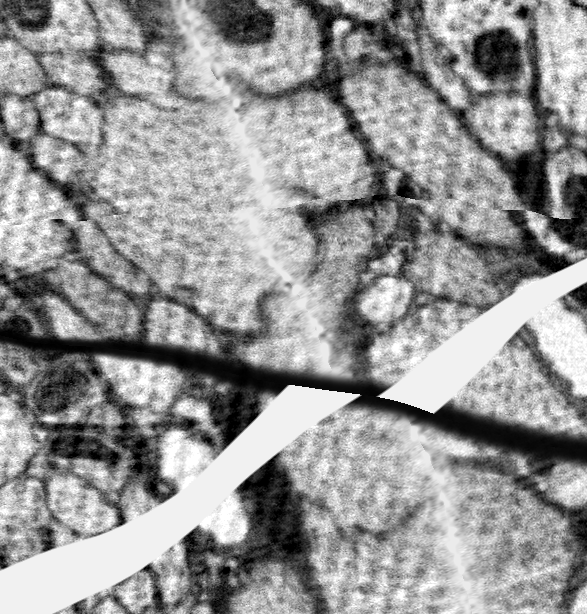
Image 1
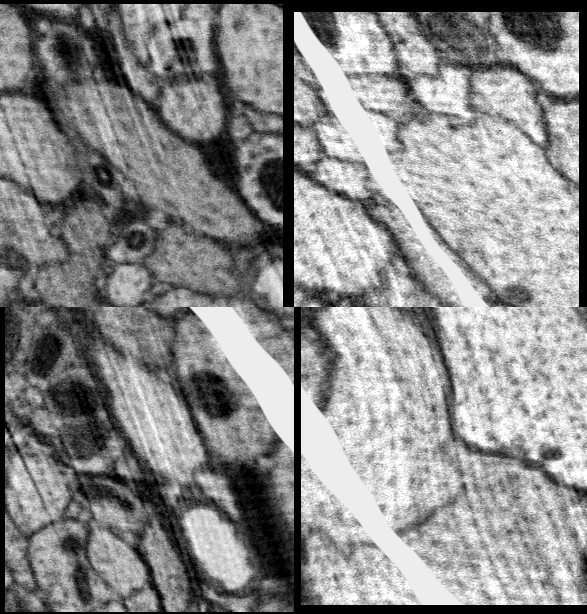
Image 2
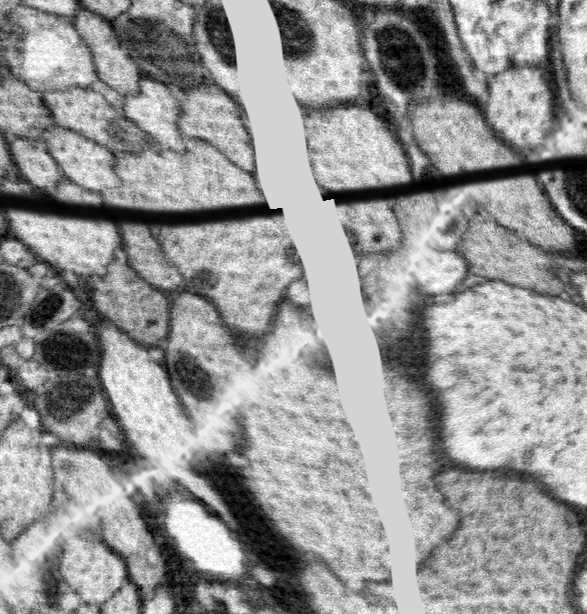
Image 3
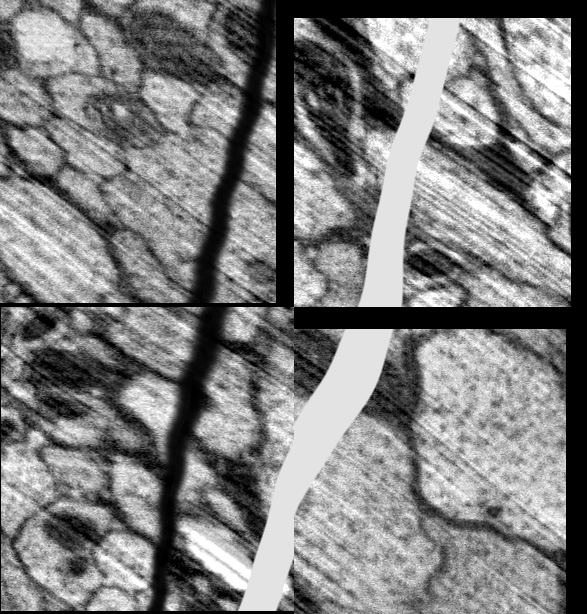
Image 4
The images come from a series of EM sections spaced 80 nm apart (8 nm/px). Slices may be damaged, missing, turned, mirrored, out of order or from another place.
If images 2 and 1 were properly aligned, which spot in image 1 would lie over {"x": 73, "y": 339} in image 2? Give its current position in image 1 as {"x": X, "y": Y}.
{"x": 44, "y": 321}

